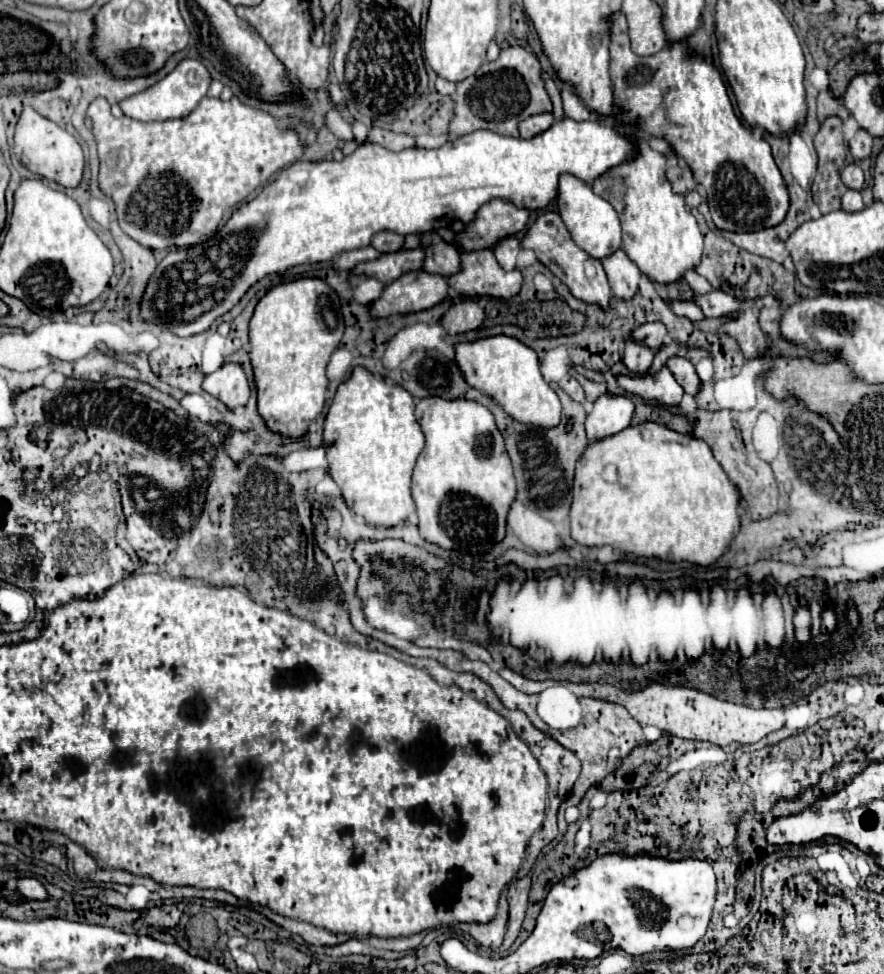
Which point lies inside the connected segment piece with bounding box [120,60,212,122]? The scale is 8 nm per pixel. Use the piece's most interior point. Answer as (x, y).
(176, 95)

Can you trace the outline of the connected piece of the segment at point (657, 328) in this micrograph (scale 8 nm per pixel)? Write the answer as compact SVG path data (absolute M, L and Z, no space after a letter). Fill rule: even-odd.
M650 322L650 324L642 324L640 328L636 328L630 336L630 340L640 342L652 350L658 350L662 346L666 338L666 326L660 322Z

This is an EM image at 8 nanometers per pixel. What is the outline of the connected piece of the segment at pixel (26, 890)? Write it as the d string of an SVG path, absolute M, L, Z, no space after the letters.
M22 878L22 880L18 880L18 892L26 900L40 900L40 902L48 900L46 888L36 878Z

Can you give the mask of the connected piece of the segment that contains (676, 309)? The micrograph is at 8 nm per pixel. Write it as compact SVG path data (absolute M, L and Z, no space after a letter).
M672 302L670 308L672 308L674 314L678 314L678 316L686 316L686 318L690 318L692 322L700 322L700 320L704 320L704 314L702 314L700 306L694 304L694 302Z

